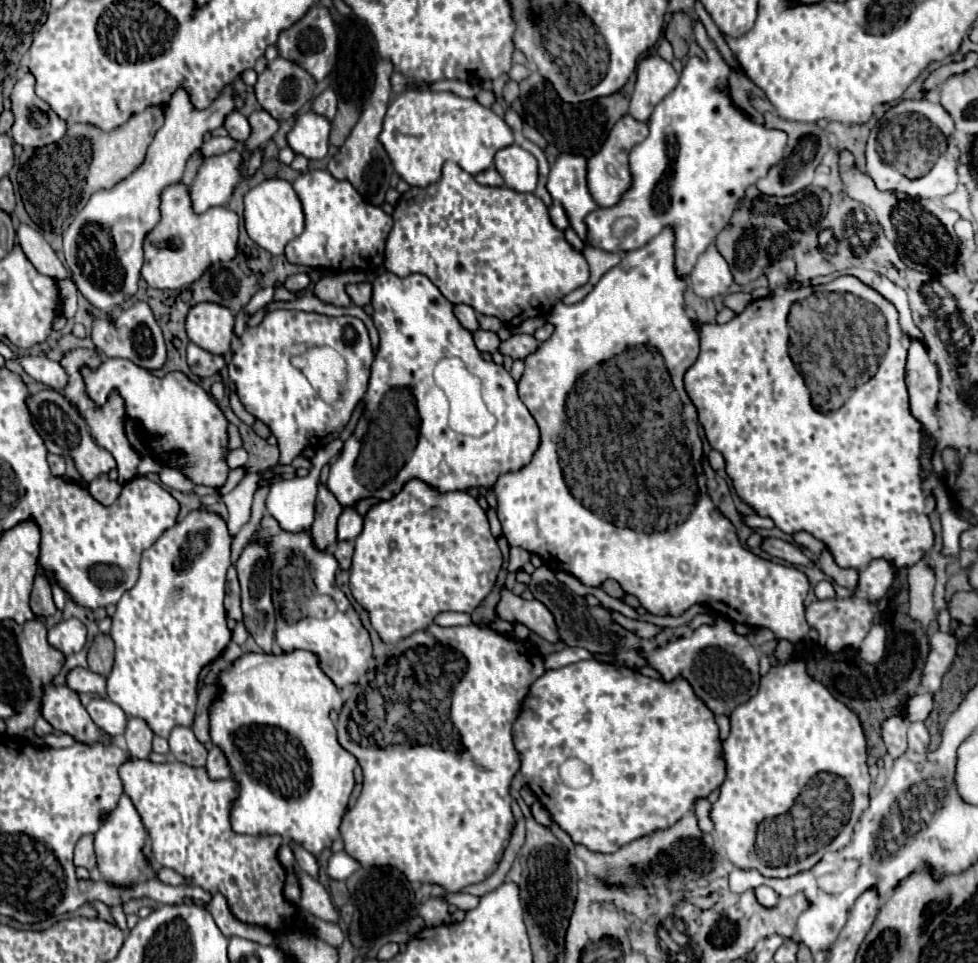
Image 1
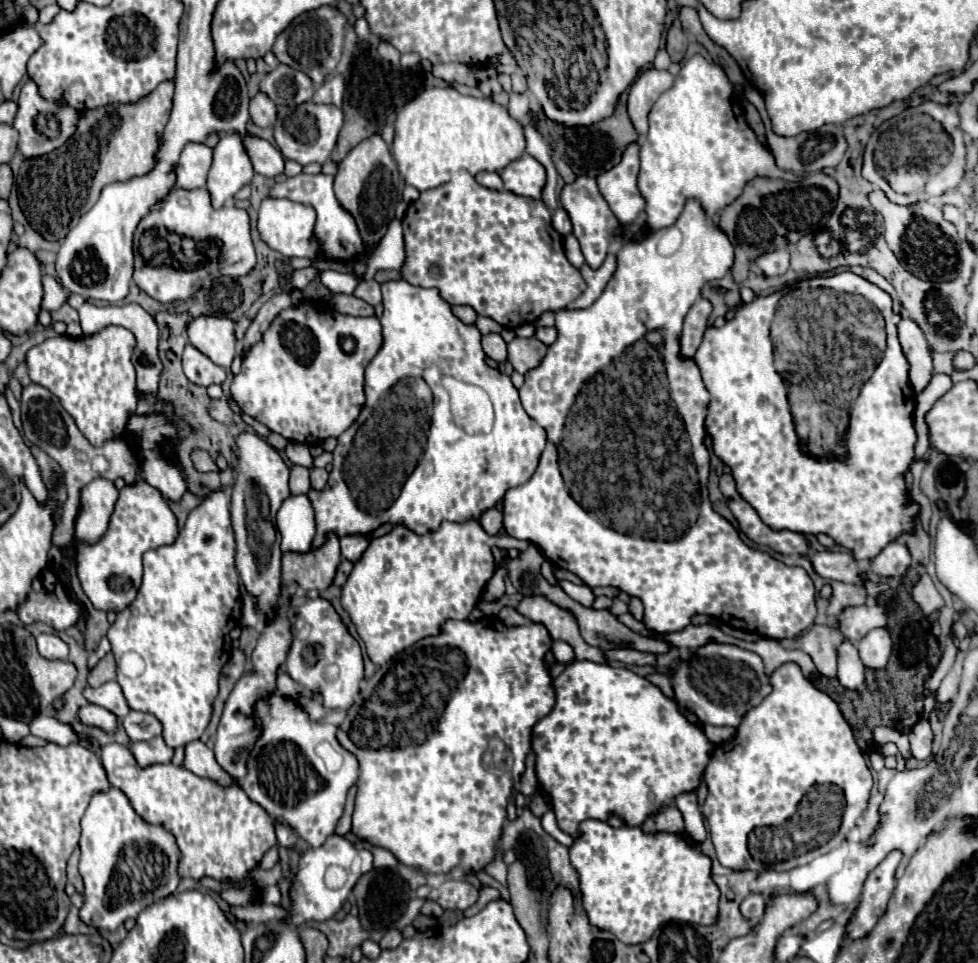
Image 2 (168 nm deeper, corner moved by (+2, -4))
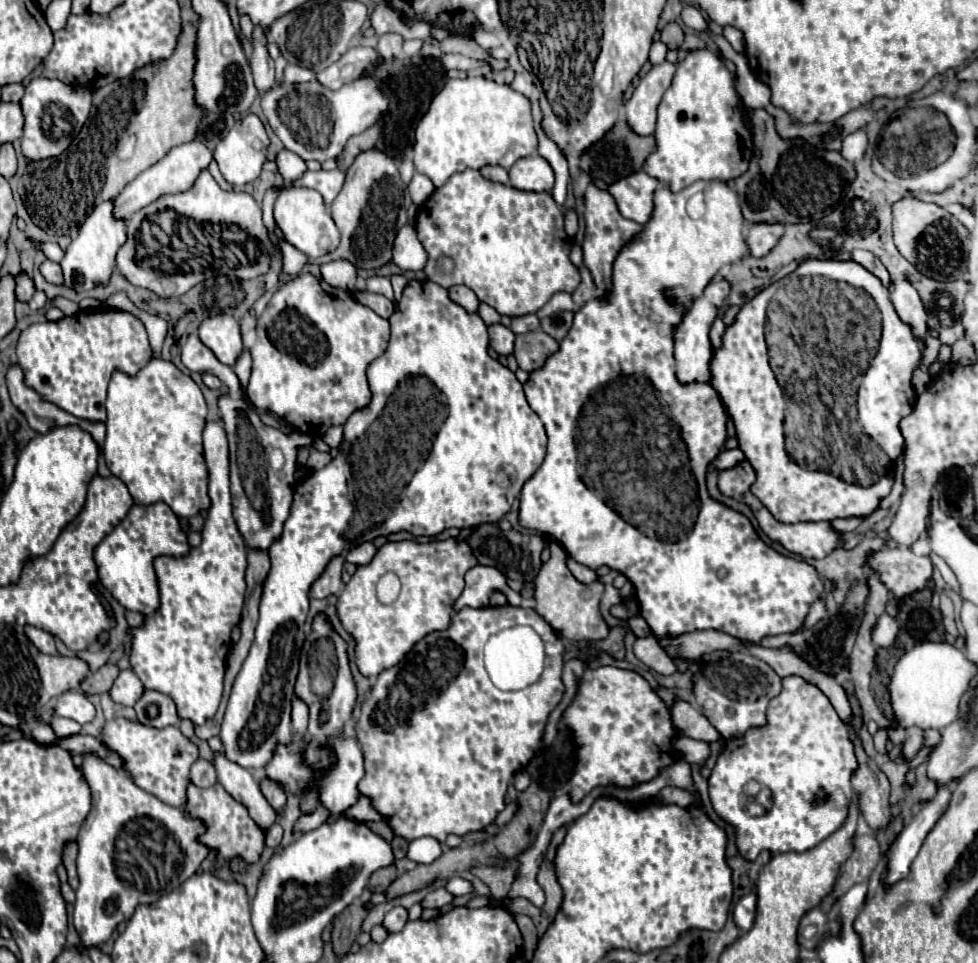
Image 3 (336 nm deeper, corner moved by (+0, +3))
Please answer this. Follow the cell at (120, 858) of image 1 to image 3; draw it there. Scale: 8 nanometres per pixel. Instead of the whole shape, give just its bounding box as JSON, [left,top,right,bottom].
[72,755,209,947]

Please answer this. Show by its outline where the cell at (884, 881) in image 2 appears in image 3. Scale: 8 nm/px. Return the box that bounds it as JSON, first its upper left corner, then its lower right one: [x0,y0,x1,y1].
[883,785,949,887]

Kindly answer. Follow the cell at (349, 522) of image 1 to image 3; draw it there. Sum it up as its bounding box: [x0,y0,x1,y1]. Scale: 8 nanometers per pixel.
[343,541,377,565]

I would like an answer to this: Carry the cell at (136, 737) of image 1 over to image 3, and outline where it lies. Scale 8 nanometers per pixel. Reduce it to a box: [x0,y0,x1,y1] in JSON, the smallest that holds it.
[135,691,179,729]

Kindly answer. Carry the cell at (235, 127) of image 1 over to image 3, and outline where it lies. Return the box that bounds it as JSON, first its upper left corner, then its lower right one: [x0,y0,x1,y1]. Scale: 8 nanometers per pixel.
[275,149,305,181]

